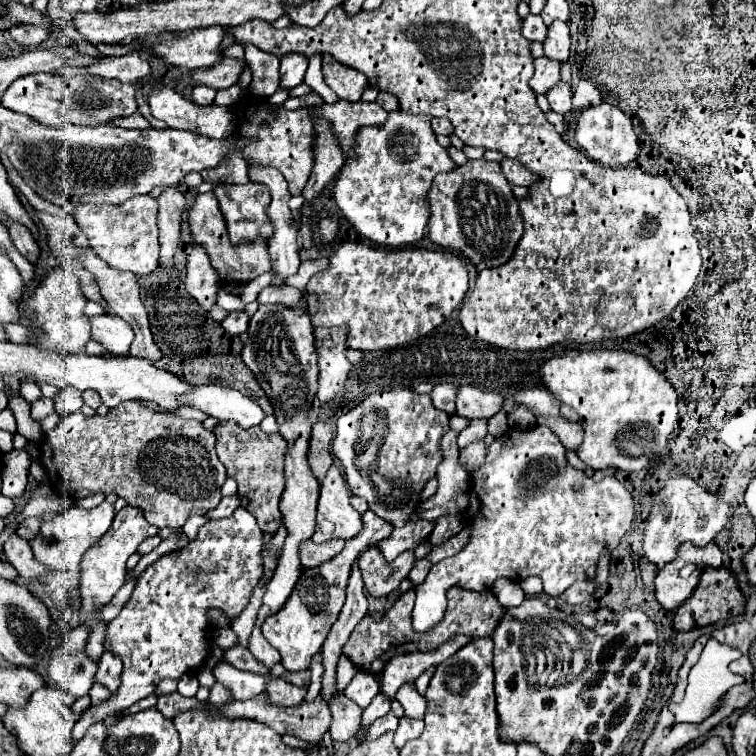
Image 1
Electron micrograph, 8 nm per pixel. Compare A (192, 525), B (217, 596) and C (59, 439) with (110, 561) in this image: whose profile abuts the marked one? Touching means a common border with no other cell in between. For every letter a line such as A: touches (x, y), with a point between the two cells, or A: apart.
A: apart
B: touches (104, 636)
C: touches (143, 515)

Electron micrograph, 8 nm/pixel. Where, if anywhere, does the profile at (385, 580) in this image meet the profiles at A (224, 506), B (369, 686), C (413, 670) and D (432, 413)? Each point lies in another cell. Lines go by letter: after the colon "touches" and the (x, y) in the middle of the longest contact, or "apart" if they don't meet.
A: apart
B: apart
C: apart
D: touches (394, 558)

